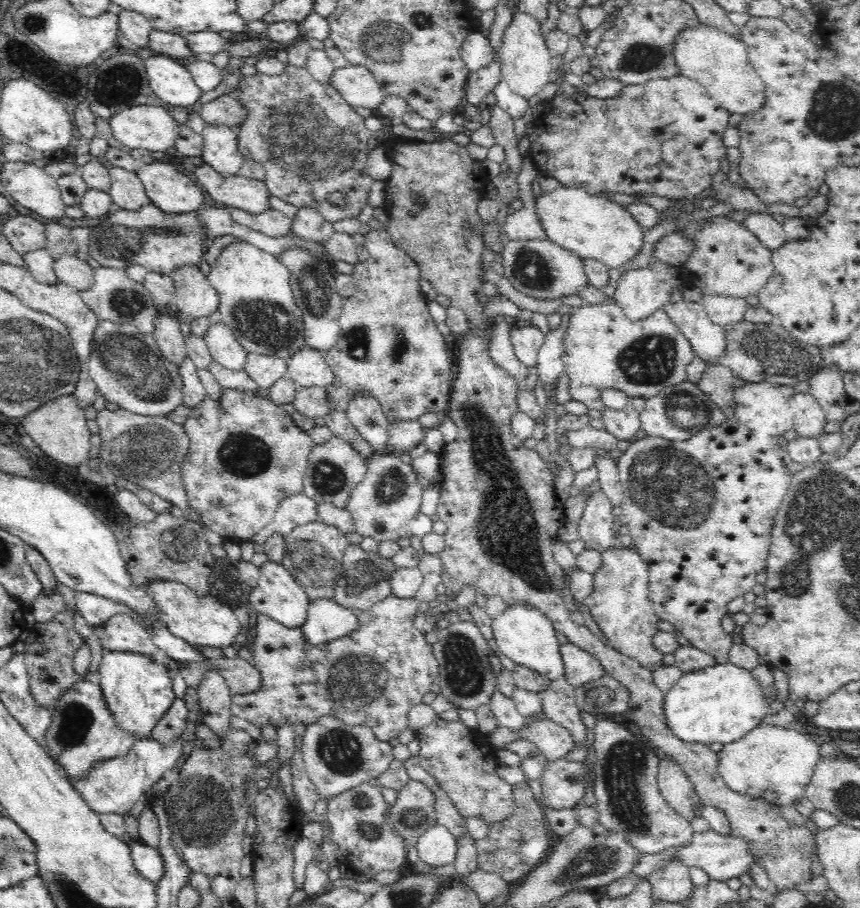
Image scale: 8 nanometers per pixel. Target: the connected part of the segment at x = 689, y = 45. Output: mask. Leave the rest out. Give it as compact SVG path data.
M707 24L687 28L678 34L674 57L680 74L698 81L708 94L731 113L747 115L764 106L765 84L748 61L748 47L738 39Z

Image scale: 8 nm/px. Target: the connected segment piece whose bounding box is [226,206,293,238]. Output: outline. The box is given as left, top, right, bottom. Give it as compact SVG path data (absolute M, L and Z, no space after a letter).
M226 206L230 211L234 222L256 230L262 234L278 238L278 236L290 235L292 231L292 219L278 210L268 208L262 214L250 214L245 210Z

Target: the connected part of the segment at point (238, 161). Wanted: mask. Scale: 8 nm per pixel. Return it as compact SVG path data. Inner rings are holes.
M225 124L207 125L202 130L203 160L224 178L236 176L244 164L245 156L238 146L238 128L230 128Z

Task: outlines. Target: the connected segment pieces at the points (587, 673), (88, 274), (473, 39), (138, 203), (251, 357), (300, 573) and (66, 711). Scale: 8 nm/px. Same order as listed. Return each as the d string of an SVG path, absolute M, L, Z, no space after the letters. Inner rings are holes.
M569 642L560 646L560 653L564 659L564 677L573 687L580 687L592 680L605 676L605 669L594 655L582 650Z
M64 253L55 260L53 267L59 282L69 284L76 290L86 290L94 282L94 269L77 256Z
M476 29L466 37L459 55L466 64L466 68L471 72L486 68L488 64L497 60L496 52L492 49L489 38L483 36Z
M111 166L111 187L109 195L120 210L138 210L151 200L145 191L145 186L137 173L124 170L122 167Z
M247 352L244 369L258 387L268 389L288 374L286 359L254 352Z
M308 522L295 526L285 539L285 554L282 564L293 579L306 591L311 602L331 595L337 580L343 573L343 556L350 542L336 526L324 522Z
M86 679L76 682L69 690L64 691L57 700L57 703L54 704L51 713L52 722L45 734L47 750L49 750L49 755L60 766L60 769L64 771L71 780L84 780L84 778L92 772L92 768L94 768L96 764L100 764L100 762L104 762L104 760L110 760L110 758L125 755L128 750L130 750L130 747L133 746L134 741L142 737L118 728L112 713L108 710L102 687Z

